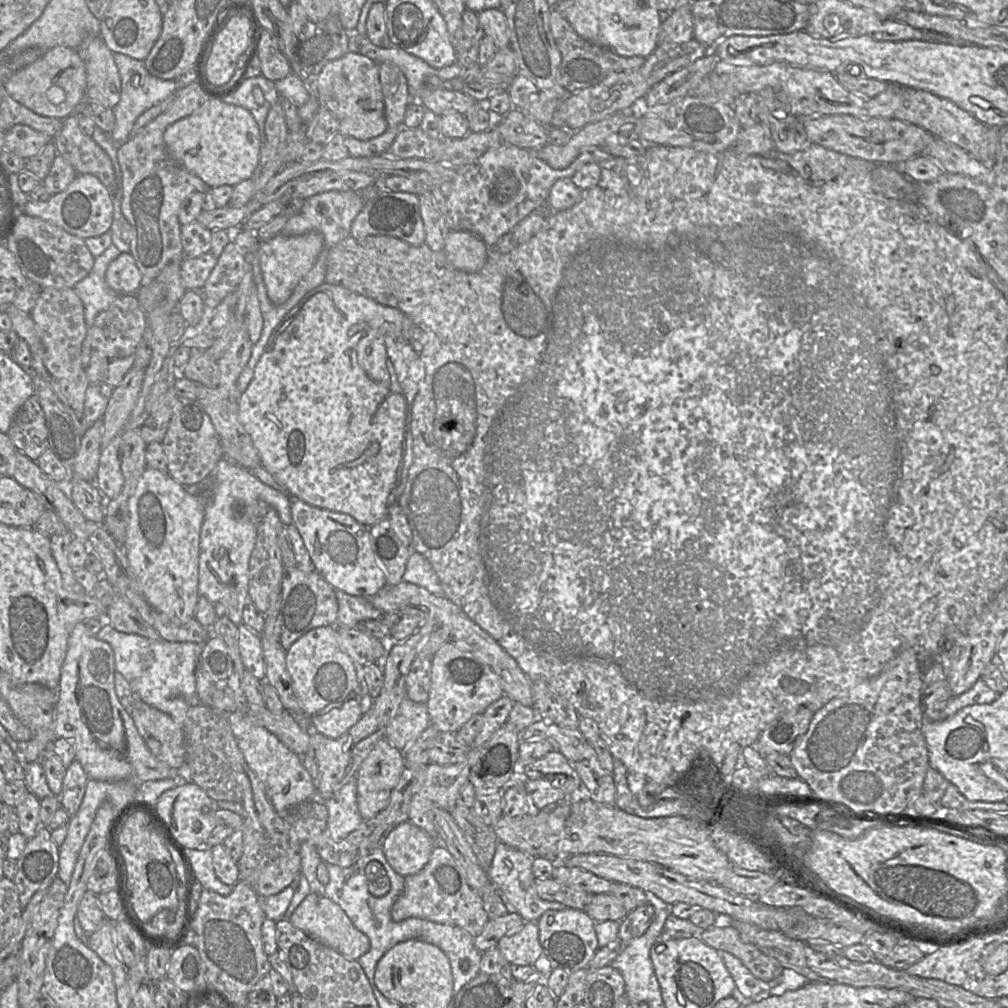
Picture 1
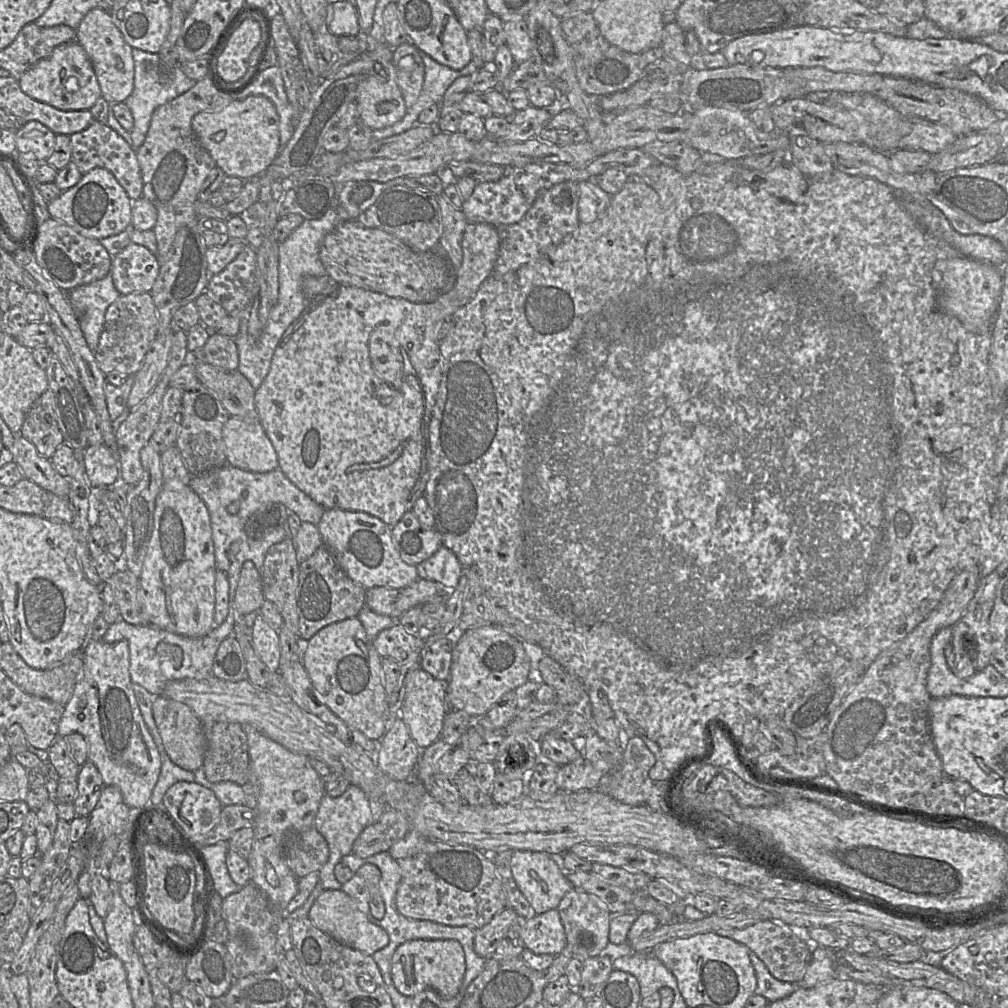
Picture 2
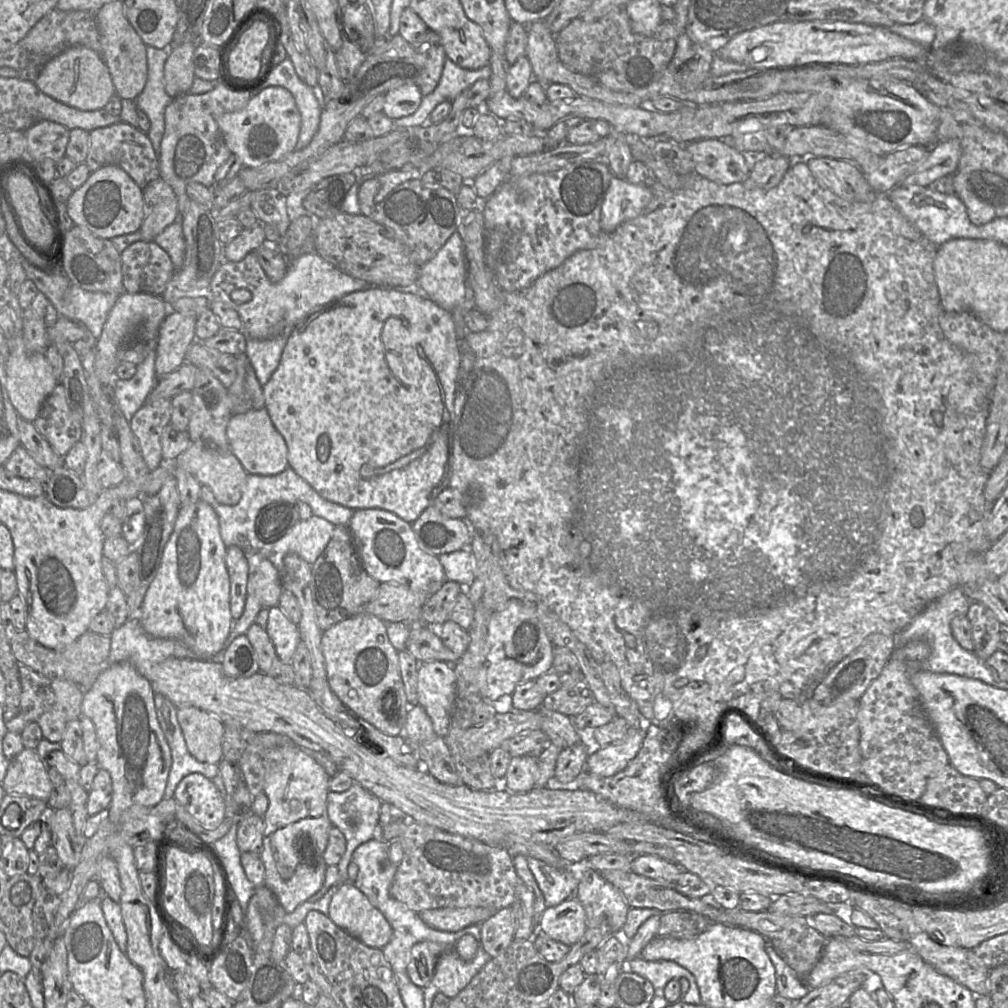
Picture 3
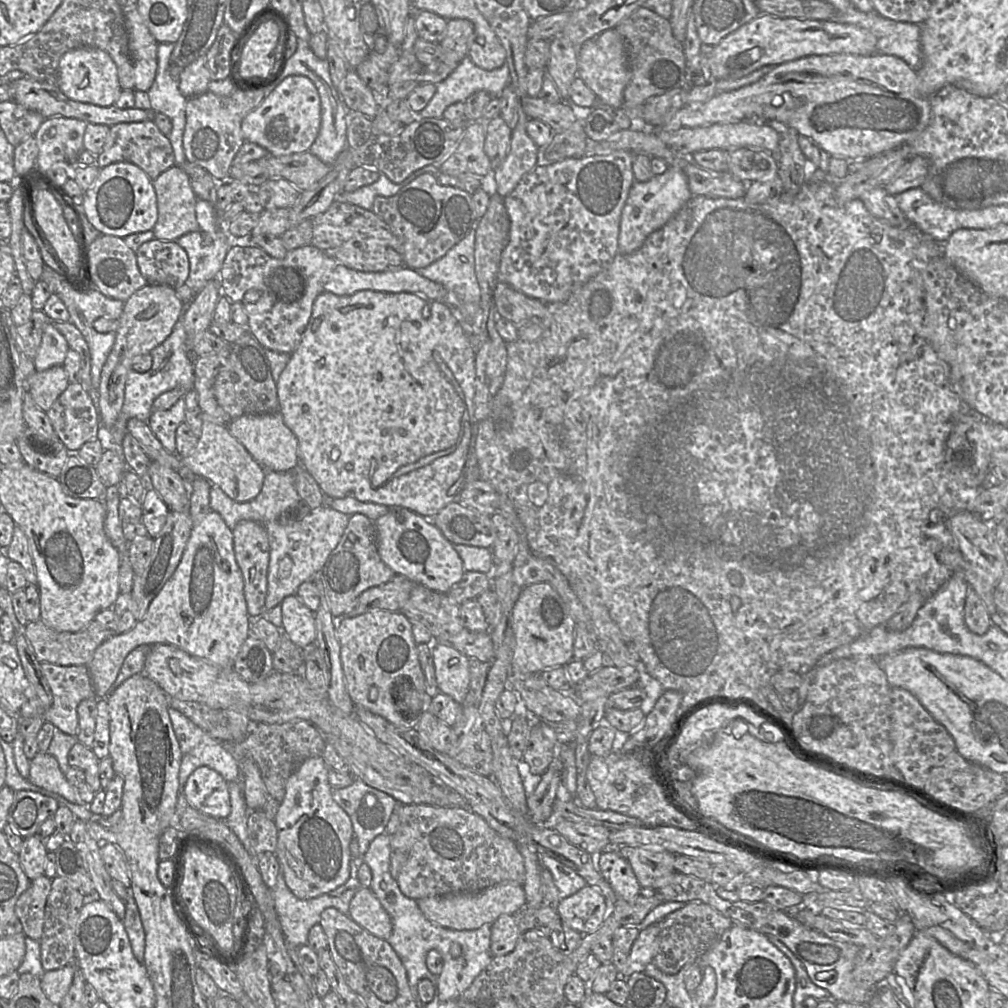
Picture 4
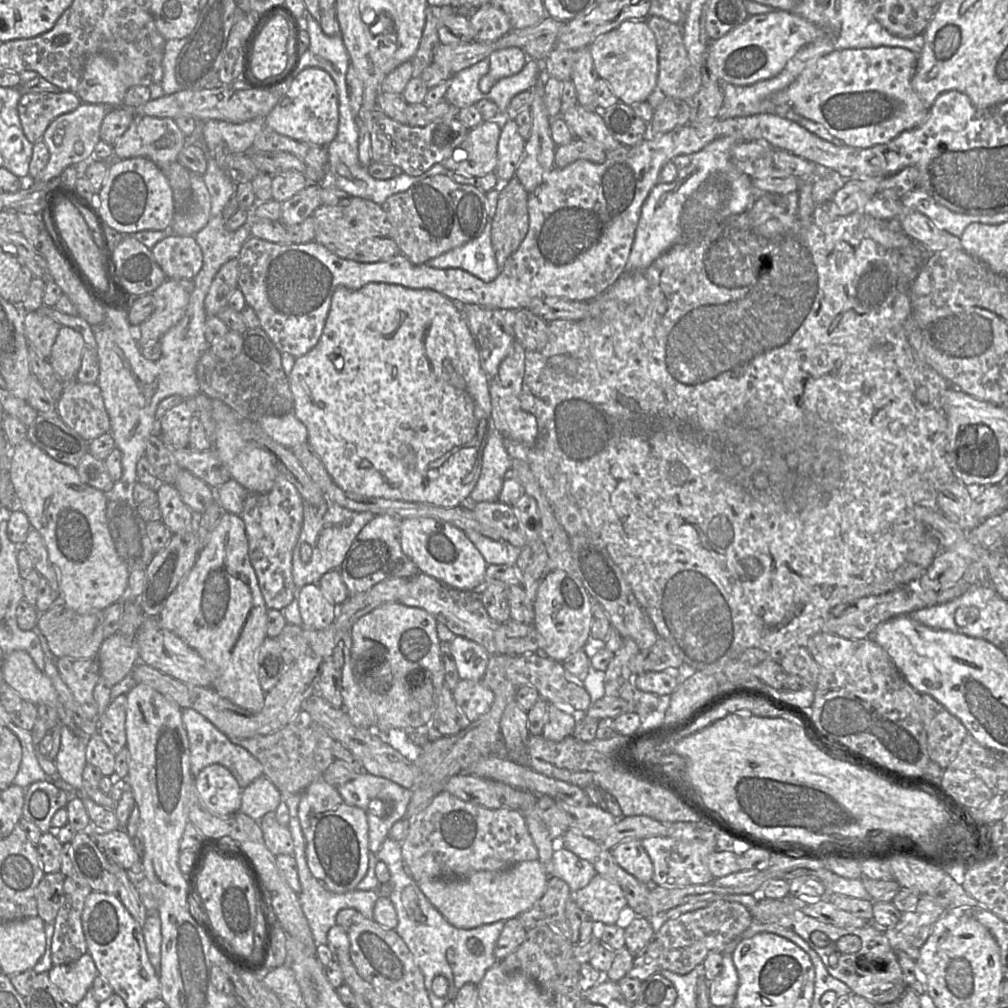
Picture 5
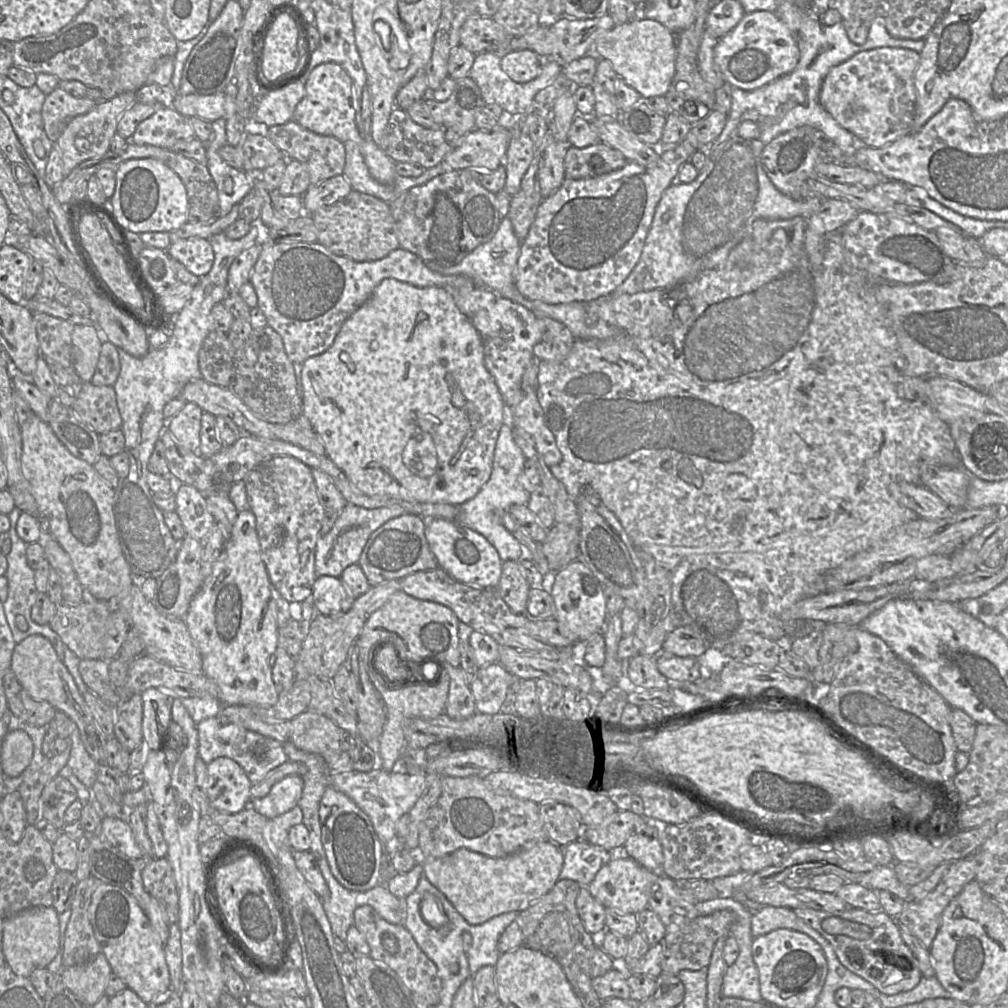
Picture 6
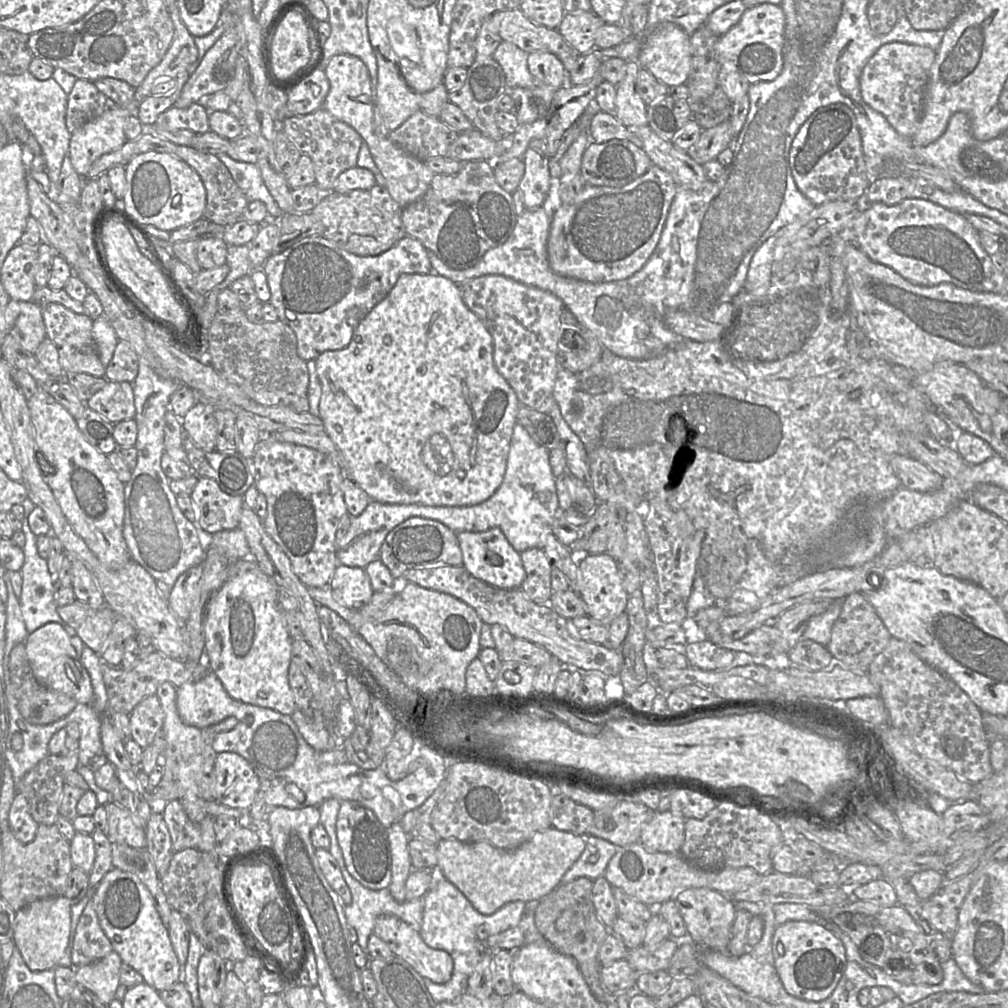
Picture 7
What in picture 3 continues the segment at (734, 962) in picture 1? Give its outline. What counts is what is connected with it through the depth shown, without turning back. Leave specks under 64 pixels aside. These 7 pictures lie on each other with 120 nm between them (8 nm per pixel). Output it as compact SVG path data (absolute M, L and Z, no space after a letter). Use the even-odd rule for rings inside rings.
M767 940L765 951L775 968L777 995L782 996L785 999L797 1001L807 995L810 991L809 987L776 953L771 943Z

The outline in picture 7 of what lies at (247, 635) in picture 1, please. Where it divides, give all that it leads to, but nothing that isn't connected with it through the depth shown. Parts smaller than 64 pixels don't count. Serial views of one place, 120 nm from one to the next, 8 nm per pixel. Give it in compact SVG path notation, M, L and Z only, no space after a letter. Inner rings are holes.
M339 565L328 587L338 604L352 609L367 604L374 593L369 577L361 567Z

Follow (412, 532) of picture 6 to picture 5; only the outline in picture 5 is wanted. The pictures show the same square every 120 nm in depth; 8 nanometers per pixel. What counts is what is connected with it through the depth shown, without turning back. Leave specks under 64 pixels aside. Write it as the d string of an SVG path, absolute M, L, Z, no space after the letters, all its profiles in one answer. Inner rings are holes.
M375 515L358 533L338 568L350 596L364 592L386 579L411 578L420 573L416 564L402 551L401 520L393 515Z

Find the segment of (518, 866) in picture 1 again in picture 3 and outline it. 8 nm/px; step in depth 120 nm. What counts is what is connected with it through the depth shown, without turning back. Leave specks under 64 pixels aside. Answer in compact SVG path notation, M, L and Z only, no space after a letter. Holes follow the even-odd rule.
M527 857L526 860L547 908L574 896L581 873L553 867L535 857Z

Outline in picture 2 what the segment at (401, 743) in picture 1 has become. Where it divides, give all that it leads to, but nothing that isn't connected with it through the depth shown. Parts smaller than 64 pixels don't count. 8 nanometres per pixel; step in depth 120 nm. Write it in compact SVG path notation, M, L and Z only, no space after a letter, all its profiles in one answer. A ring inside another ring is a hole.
M420 667L413 668L406 678L404 700L398 718L403 720L421 750L439 739L447 712L445 681L434 678Z

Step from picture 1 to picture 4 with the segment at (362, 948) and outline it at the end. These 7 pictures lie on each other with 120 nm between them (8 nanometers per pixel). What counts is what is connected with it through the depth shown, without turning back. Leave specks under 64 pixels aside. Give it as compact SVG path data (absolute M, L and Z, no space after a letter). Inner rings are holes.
M369 888L357 890L350 902L348 915L378 938L387 940L391 935L391 917Z

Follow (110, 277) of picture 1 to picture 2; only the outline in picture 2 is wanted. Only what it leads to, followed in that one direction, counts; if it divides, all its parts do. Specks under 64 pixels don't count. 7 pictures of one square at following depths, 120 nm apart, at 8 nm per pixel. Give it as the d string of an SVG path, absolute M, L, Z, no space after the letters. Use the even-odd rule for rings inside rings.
M129 244L113 257L110 276L120 294L149 293L157 279L160 262L147 247Z

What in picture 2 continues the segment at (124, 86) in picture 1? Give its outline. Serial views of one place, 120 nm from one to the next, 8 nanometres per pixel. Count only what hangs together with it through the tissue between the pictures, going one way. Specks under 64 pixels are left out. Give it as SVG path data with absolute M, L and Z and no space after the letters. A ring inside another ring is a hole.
M133 49L132 55L135 62L134 87L132 93L124 103L131 110L134 119L129 143L133 148L137 149L145 141L153 113L162 105L191 89L197 81L188 78L183 73L181 66L175 66L171 73L165 77L160 53L150 53L140 49ZM143 64L148 65L147 70Z

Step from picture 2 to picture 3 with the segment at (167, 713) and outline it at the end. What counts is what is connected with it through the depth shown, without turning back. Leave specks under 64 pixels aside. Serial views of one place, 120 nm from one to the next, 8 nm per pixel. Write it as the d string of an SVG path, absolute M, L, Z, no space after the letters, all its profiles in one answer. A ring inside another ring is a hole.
M194 706L177 709L189 753L199 762L219 763L222 760L224 722L218 717Z

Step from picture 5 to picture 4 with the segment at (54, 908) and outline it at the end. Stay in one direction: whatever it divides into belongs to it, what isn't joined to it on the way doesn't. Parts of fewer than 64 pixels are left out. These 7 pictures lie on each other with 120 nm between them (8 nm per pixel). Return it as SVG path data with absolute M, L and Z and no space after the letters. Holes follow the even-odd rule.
M41 876L31 880L16 903L16 914L22 922L21 933L39 941L44 931L45 905L52 879Z

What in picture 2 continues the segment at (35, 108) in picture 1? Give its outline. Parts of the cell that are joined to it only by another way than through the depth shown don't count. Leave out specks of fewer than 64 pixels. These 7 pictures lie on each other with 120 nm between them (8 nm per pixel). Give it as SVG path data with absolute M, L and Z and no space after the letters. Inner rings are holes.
M75 40L56 47L48 57L30 67L18 82L21 90L31 98L63 111L90 110L102 97L92 62Z

